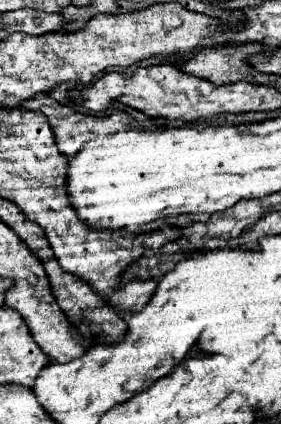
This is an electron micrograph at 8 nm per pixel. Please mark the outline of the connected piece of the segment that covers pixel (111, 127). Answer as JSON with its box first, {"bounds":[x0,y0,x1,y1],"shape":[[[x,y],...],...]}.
{"bounds":[22,95,130,157],"shape":[[[42,95],[42,97],[36,97],[36,99],[28,99],[28,101],[22,103],[22,107],[24,107],[24,109],[30,109],[30,111],[40,111],[40,113],[44,113],[44,115],[48,117],[50,127],[52,127],[52,133],[54,133],[54,137],[56,137],[58,151],[60,151],[62,155],[66,155],[66,157],[76,155],[76,151],[78,151],[84,143],[88,143],[88,141],[92,141],[92,139],[96,139],[96,137],[102,137],[102,135],[118,133],[120,129],[124,129],[124,127],[130,125],[130,115],[126,115],[126,113],[116,111],[116,113],[112,113],[112,115],[108,115],[108,117],[86,115],[86,113],[80,113],[80,111],[74,111],[74,109],[68,107],[68,105],[60,105],[58,101],[54,101],[54,99],[48,97],[48,95]]]}

